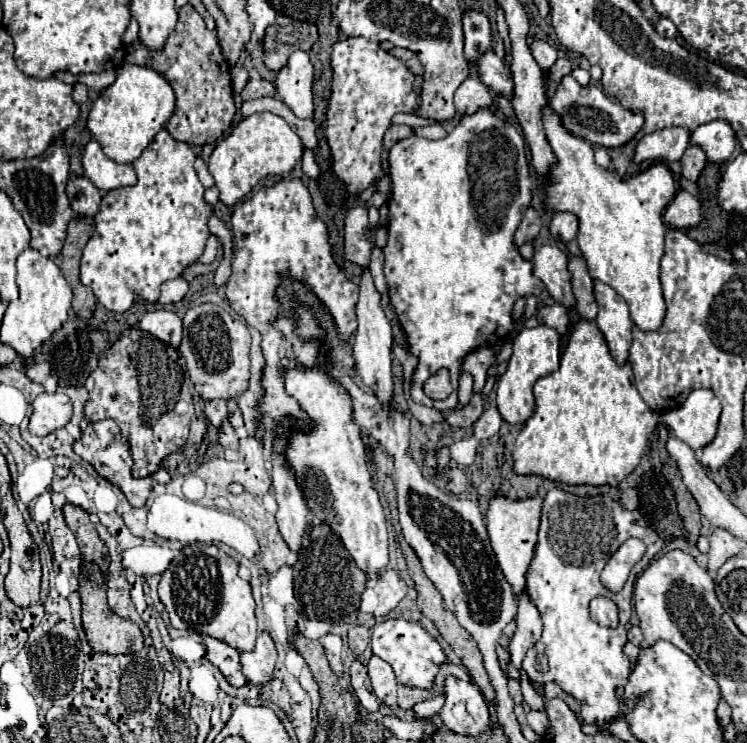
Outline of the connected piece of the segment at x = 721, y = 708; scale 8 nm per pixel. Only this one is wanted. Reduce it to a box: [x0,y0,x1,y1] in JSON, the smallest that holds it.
[716,698,731,726]

